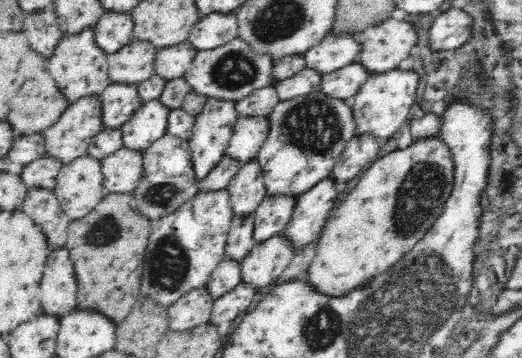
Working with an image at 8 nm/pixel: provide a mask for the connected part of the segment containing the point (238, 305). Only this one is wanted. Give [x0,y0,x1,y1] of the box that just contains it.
[209,282,255,327]

